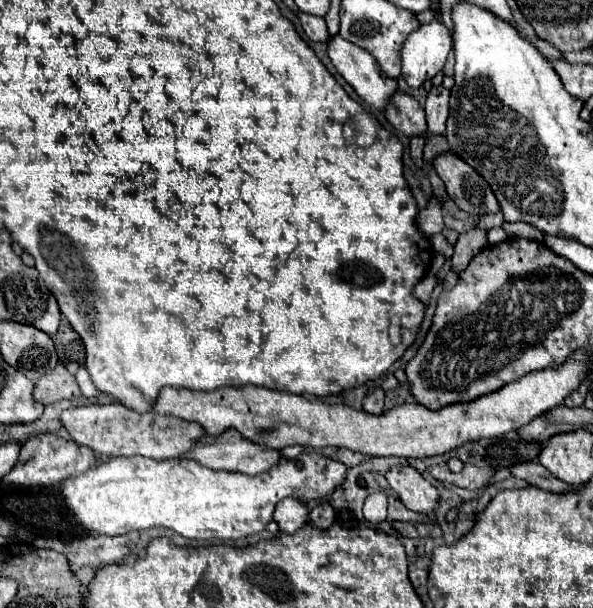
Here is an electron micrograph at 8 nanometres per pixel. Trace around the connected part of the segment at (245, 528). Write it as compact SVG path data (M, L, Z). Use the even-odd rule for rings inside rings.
M302 453L296 459L282 459L276 467L260 475L244 473L214 473L190 459L154 461L148 457L114 457L78 477L62 481L62 501L76 523L90 535L124 535L132 529L168 527L188 539L240 539L262 531L274 513L274 507L284 497L300 497L304 501L320 499L342 485L346 467L320 453Z

